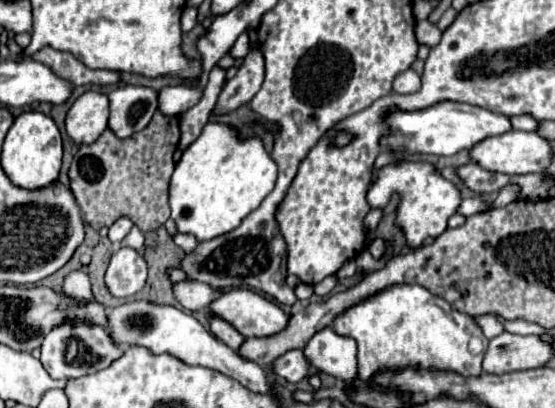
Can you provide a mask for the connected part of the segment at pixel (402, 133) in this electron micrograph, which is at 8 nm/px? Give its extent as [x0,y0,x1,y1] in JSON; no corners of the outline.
[381,101,511,155]

